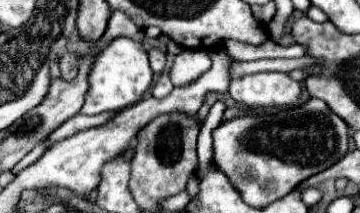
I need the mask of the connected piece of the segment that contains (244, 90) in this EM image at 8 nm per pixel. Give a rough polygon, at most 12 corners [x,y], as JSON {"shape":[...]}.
{"shape":[[282,72],[232,80],[230,96],[248,106],[290,106],[300,84]]}

